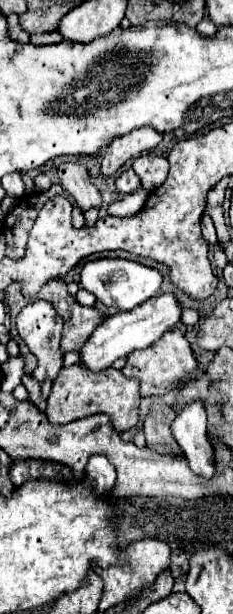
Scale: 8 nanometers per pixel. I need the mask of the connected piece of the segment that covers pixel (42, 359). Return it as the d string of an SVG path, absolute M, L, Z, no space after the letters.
M33 301L17 315L17 331L37 357L37 369L33 371L37 381L53 381L63 367L61 329L63 319L49 301Z

